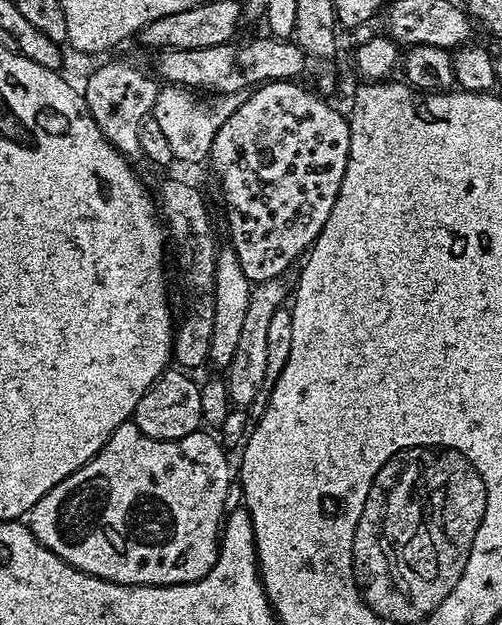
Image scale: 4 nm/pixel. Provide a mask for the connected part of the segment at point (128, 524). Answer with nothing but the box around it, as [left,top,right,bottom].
[28,420,230,585]

